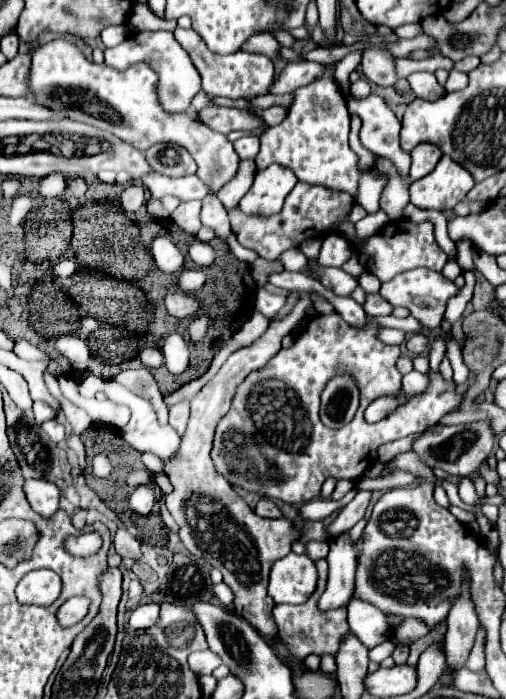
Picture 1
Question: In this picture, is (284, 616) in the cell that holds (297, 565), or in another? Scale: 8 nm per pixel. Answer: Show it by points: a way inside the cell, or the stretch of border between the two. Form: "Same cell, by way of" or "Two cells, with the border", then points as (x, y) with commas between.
Two cells, with the border (276, 605), (304, 604), (313, 595), (313, 592), (315, 592), (318, 584), (318, 572), (314, 561)

